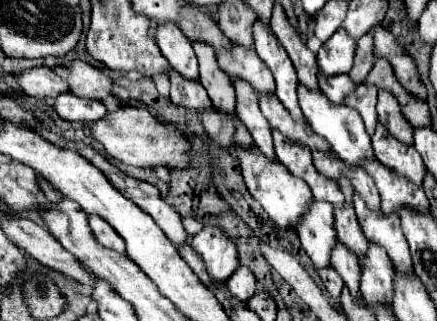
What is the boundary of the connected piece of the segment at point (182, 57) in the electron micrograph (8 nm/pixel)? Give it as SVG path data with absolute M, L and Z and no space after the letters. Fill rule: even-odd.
M167 21L157 25L157 33L155 33L155 41L163 53L163 57L171 63L171 67L179 73L183 73L183 77L197 77L197 57L193 53L191 41L183 35L183 31L179 29L179 25Z

